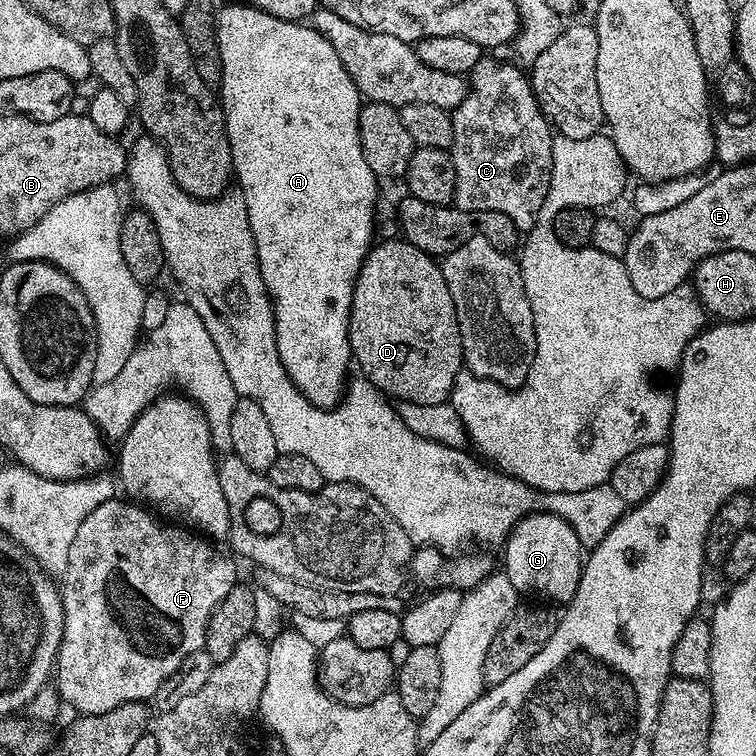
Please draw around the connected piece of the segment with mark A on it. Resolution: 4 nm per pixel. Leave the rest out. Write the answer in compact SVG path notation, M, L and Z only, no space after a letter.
M251 3L228 4L216 13L216 41L220 43L220 82L218 103L224 110L224 125L232 151L232 170L238 190L244 196L244 205L250 218L250 230L254 234L254 246L258 254L258 266L264 279L272 309L276 315L276 341L278 358L286 374L296 384L296 389L314 406L329 410L339 405L345 391L344 379L348 376L348 364L353 363L352 347L348 337L350 310L354 298L354 286L364 266L372 240L372 203L376 200L378 178L370 170L360 145L360 110L362 97L351 74L342 66L342 58L334 54L334 46L322 38L311 26L295 20L279 20L274 14L266 14Z

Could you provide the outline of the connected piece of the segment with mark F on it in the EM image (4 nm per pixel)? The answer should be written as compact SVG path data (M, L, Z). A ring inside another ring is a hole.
M113 498L102 502L102 506L98 506L98 510L90 510L90 514L86 514L86 522L82 522L82 526L78 526L78 534L74 534L74 543L70 546L70 558L66 562L66 570L62 583L59 585L60 601L64 607L64 629L62 630L60 653L57 654L54 665L54 687L56 693L60 695L61 701L67 707L69 704L74 710L73 713L81 716L104 714L123 704L151 701L155 697L158 686L162 686L162 682L166 682L166 678L170 678L170 674L174 674L174 670L178 670L178 666L182 666L185 658L203 649L208 620L212 616L212 611L238 583L235 564L237 561L231 555L223 556L218 549L211 548L211 546L216 546L209 543L207 539L172 522L160 522L164 524L152 524L147 528L144 525L145 509L127 499L124 499L125 501L120 499Z

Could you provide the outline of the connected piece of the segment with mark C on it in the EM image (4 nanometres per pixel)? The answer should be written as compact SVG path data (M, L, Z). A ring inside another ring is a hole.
M482 58L470 73L470 95L452 112L454 142L450 155L456 175L455 207L462 210L498 210L506 214L521 233L531 233L542 204L550 190L551 146L554 137L550 121L544 115L536 95L532 93L532 82L512 64L504 60Z

